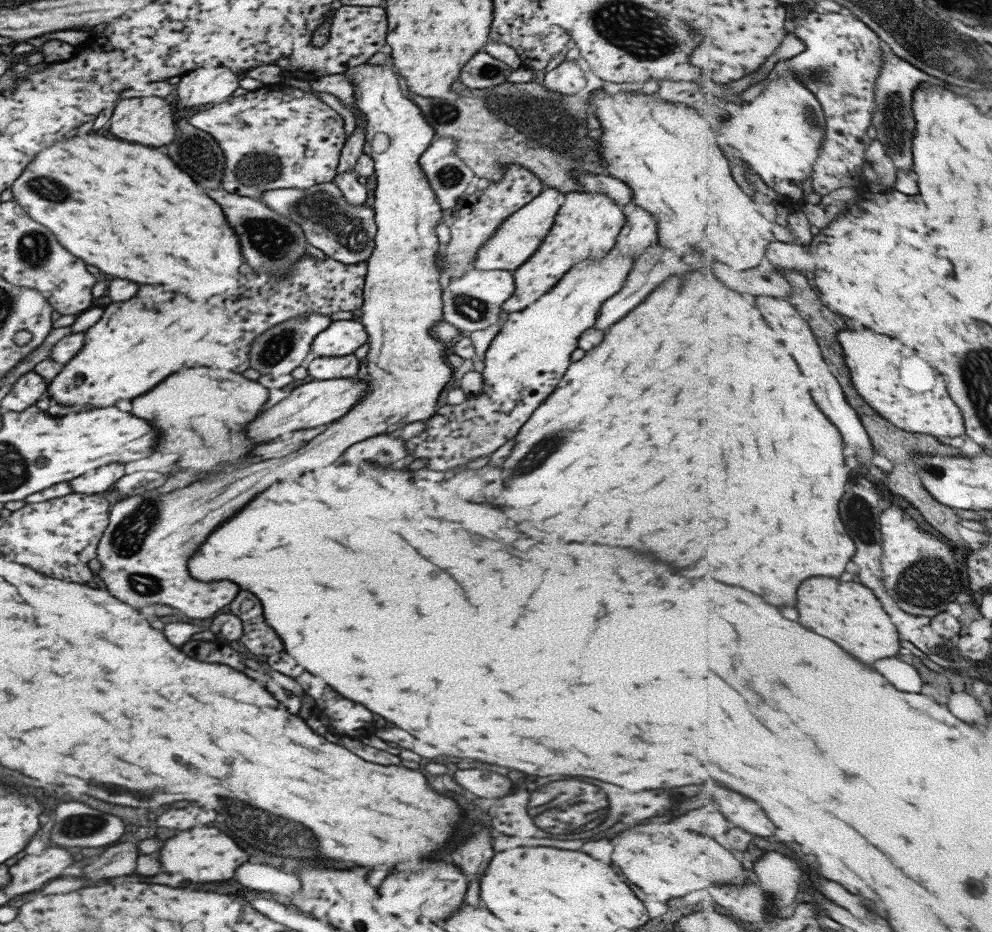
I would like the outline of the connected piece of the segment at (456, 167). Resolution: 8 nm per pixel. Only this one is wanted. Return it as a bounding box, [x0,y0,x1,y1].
[420,138,476,209]

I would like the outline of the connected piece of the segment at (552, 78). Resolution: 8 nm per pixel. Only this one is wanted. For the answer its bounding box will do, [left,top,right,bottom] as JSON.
[539,59,586,96]

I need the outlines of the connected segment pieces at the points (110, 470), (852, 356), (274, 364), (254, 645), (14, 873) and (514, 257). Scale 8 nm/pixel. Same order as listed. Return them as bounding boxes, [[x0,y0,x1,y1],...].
[[71,463,124,495],[840,330,967,437],[249,314,332,375],[229,590,284,656],[2,848,72,898],[476,188,565,272]]

